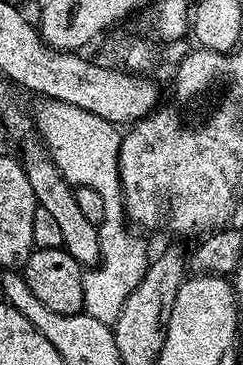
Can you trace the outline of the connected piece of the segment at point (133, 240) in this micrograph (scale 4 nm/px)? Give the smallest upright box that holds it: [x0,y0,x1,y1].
[33,99,149,325]

